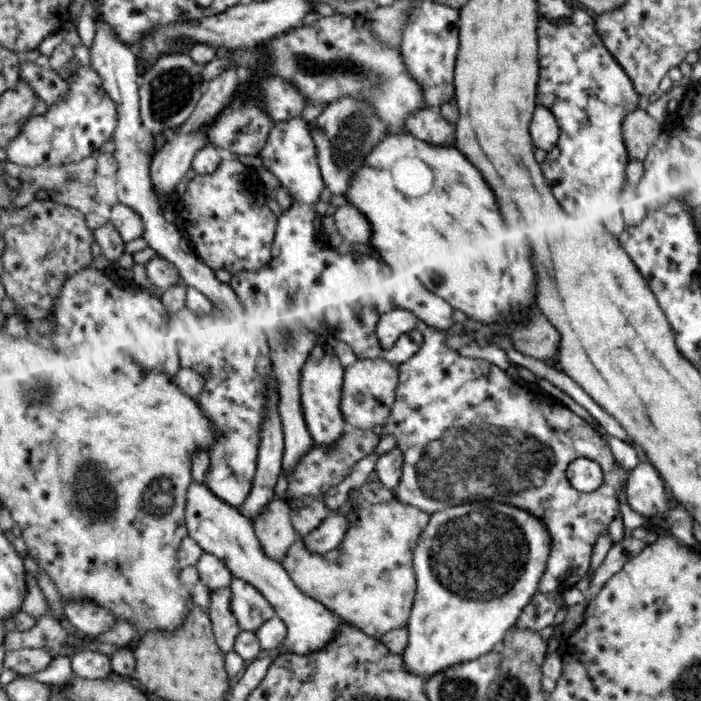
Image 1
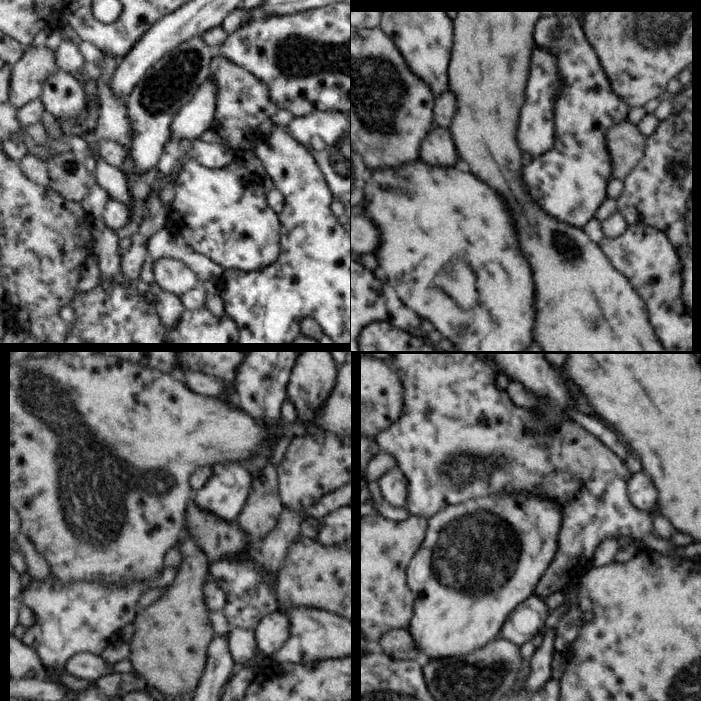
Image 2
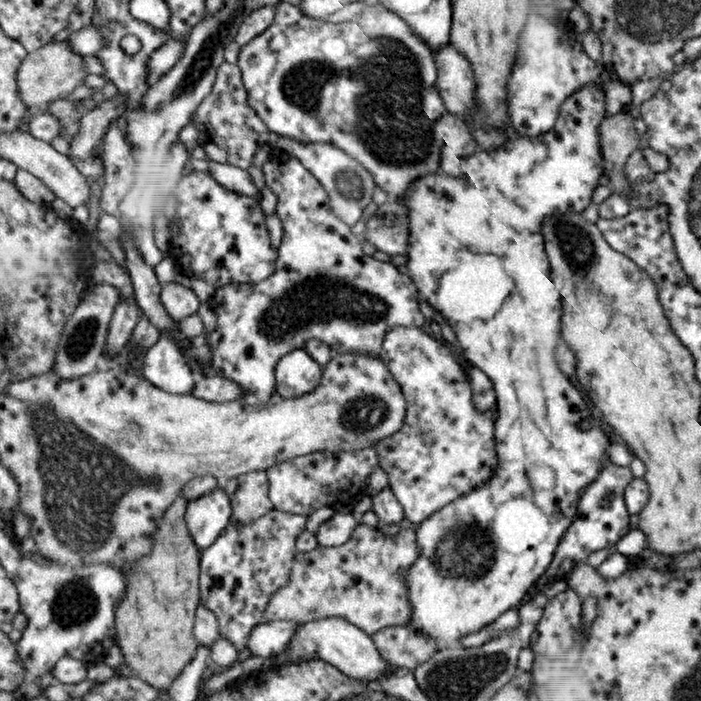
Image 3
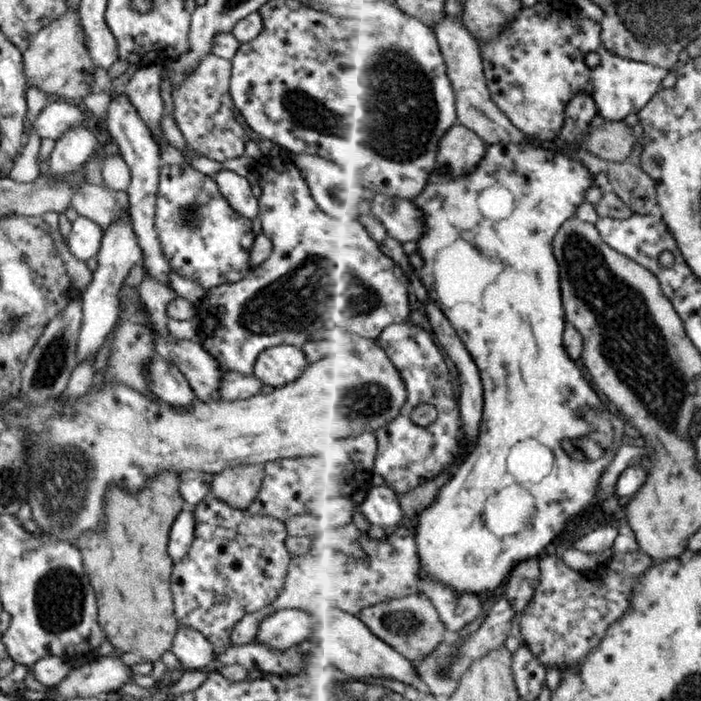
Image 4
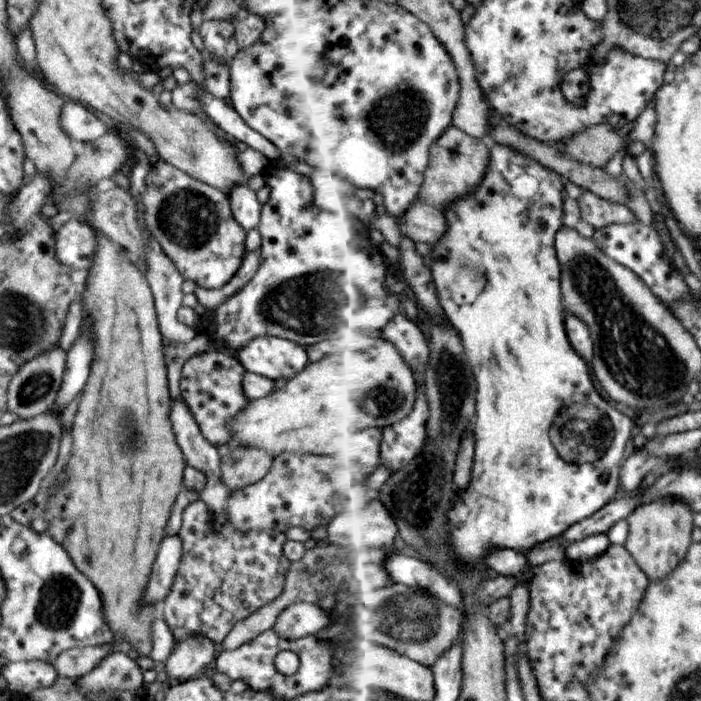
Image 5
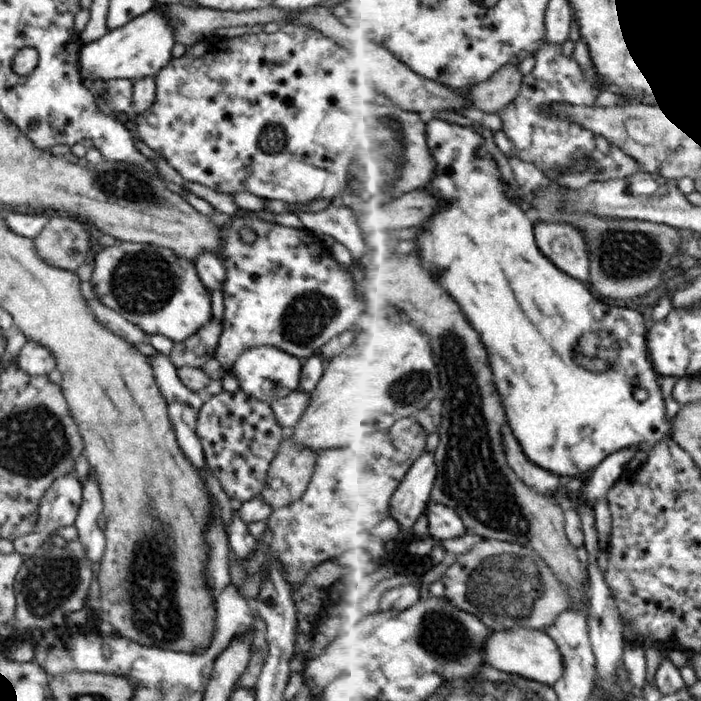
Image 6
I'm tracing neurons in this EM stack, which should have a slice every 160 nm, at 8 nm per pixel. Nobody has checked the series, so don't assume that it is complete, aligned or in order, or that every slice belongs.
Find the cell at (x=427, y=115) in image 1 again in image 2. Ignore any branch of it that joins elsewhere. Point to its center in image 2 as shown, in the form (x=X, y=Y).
(x=438, y=148)

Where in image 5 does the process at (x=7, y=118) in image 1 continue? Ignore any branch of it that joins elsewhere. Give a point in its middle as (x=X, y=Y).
(x=76, y=45)

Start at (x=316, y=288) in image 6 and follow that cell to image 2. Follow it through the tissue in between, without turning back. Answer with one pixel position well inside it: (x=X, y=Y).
(x=325, y=273)

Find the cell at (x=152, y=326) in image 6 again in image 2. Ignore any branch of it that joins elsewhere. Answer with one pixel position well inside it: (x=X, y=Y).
(x=223, y=213)

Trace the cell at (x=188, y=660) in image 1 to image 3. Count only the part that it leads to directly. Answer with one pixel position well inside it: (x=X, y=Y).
(x=157, y=620)

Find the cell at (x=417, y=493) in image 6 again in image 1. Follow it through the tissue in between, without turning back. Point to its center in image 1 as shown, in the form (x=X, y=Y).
(x=330, y=535)

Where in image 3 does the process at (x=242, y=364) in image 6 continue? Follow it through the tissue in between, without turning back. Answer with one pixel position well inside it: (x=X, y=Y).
(x=299, y=374)

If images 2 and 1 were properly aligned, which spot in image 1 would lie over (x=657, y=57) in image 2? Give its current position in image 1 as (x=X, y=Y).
(x=661, y=48)

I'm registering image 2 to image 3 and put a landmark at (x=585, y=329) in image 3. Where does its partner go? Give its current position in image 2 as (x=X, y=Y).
(x=568, y=332)

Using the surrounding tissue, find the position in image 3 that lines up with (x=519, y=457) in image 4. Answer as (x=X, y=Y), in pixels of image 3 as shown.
(x=526, y=472)

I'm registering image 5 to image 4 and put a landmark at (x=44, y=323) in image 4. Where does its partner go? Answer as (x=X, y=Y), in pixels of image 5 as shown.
(x=45, y=323)

